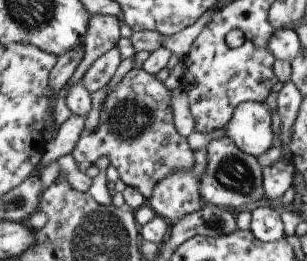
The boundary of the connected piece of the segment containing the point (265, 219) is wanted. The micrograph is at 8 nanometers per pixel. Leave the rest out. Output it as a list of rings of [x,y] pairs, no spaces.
[[[256,204],[250,212],[249,230],[258,241],[273,242],[284,236],[283,223],[276,209]]]

